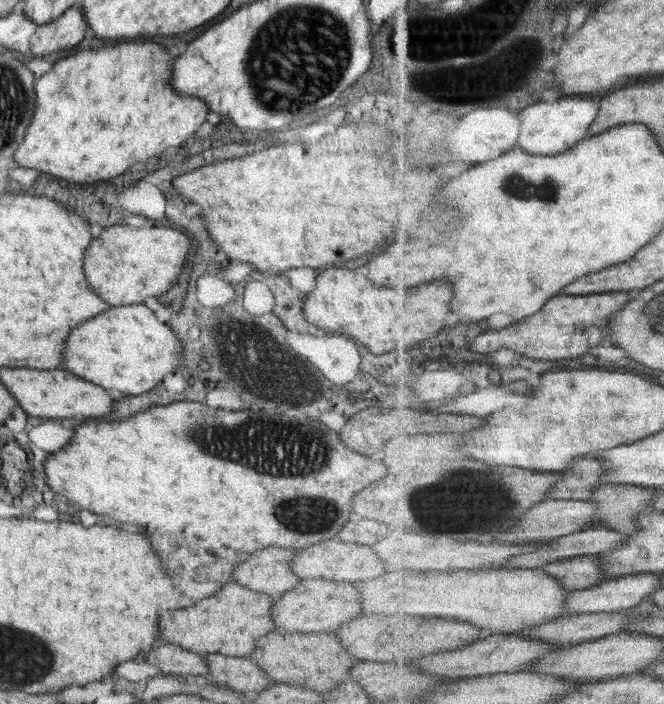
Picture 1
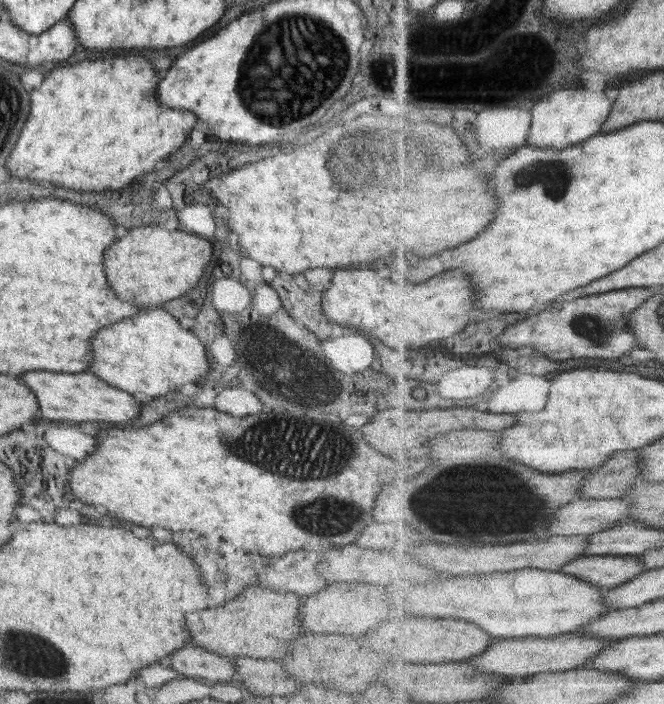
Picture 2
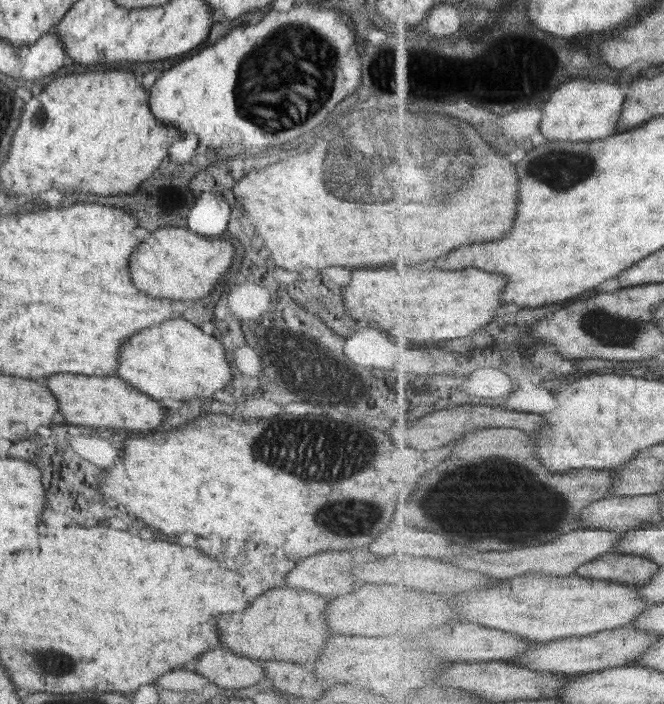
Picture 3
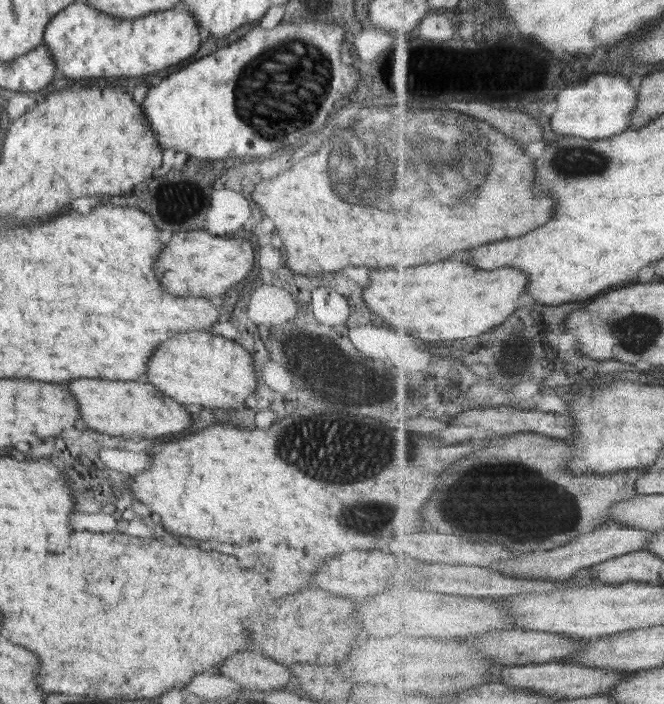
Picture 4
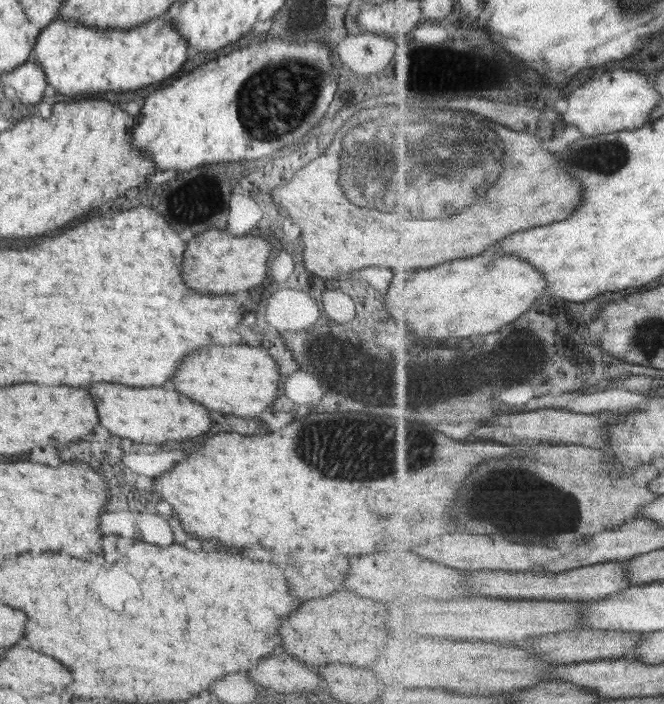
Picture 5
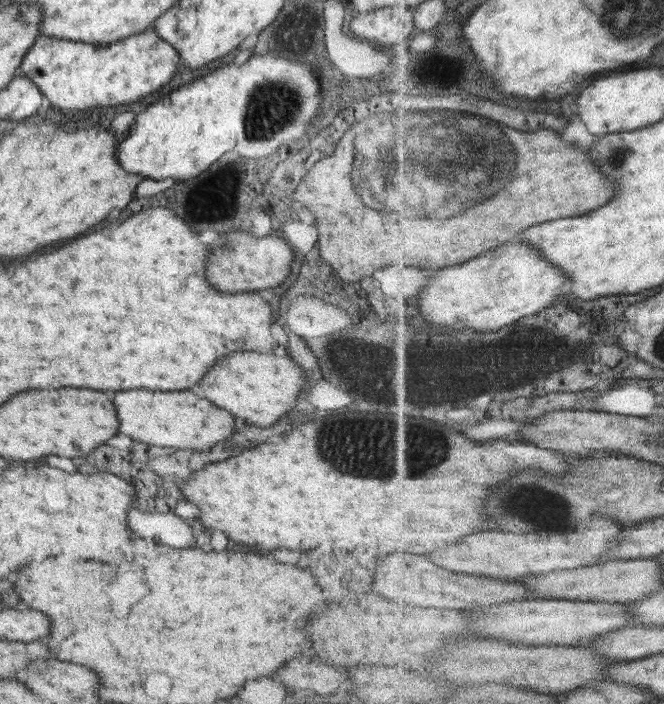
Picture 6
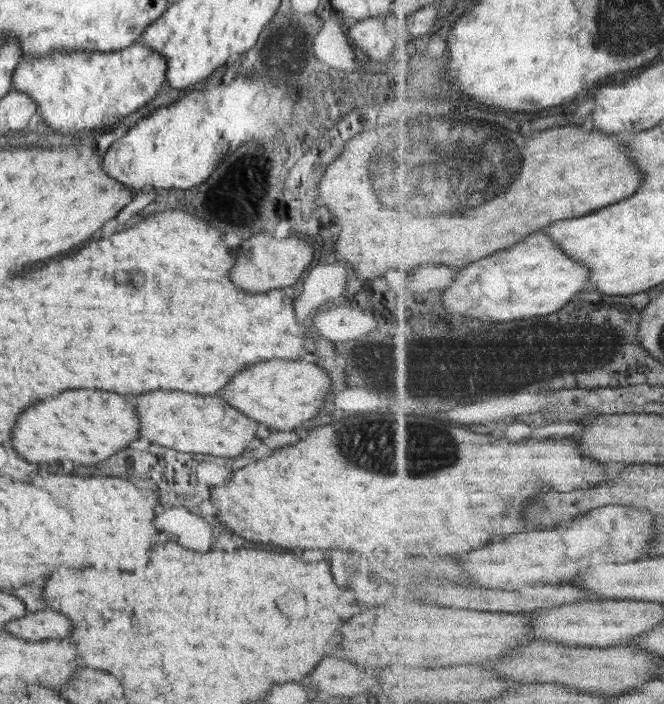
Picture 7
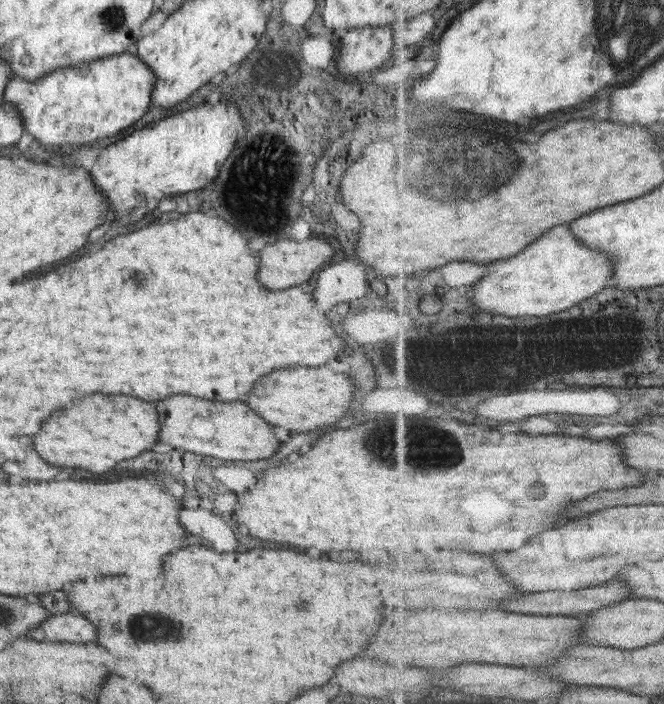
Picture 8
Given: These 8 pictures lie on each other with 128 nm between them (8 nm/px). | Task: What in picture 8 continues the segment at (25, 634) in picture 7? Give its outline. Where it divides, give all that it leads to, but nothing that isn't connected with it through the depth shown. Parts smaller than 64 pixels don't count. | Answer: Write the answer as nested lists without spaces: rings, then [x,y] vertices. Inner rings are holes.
[[[73,613],[50,615],[48,619],[28,629],[28,637],[36,641],[66,641],[84,644],[98,639],[98,630],[88,618]]]

